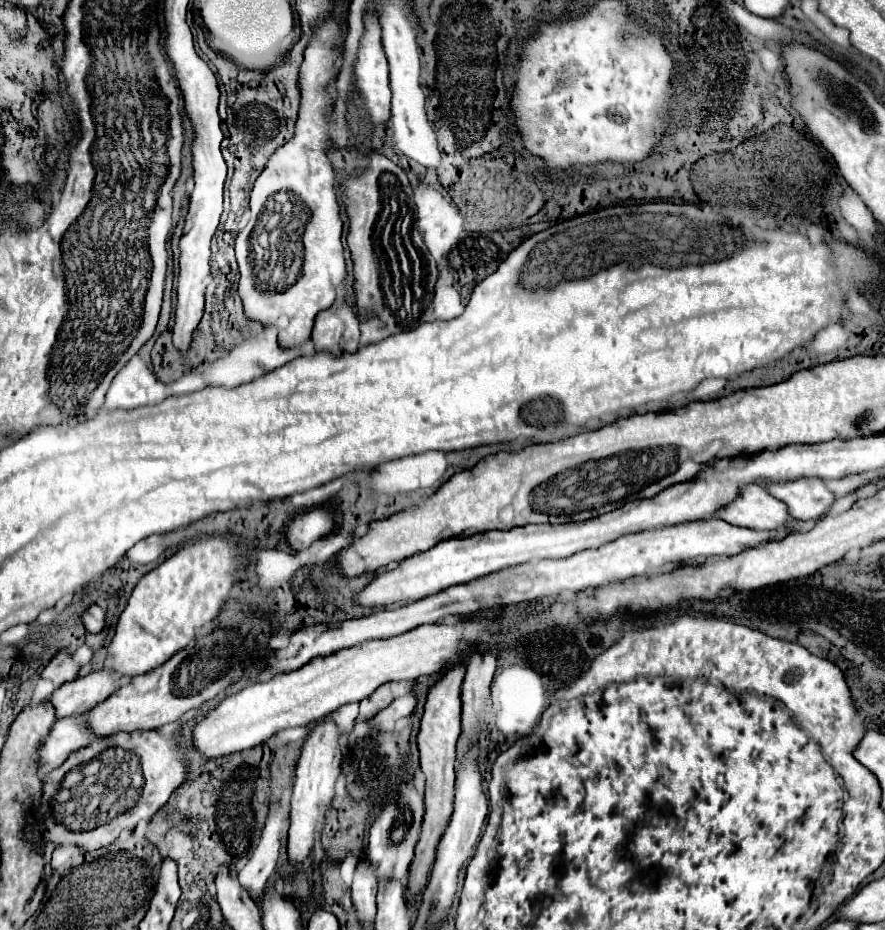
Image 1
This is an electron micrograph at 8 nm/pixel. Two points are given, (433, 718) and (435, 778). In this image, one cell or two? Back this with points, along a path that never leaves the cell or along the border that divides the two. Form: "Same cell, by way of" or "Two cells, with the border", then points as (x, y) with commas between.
Same cell, by way of (436, 749)

